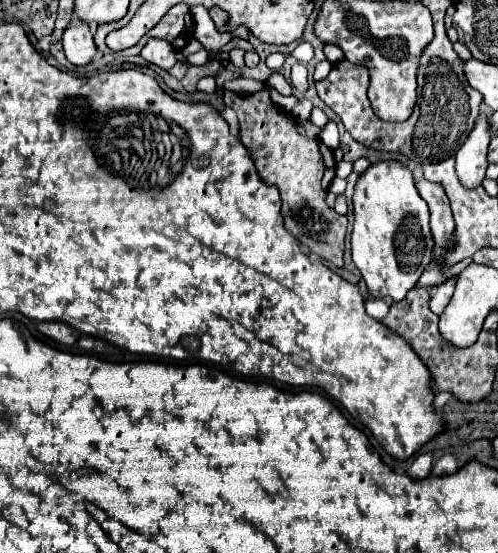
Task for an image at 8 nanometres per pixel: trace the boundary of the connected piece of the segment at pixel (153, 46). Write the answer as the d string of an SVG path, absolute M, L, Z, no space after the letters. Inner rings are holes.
M151 37L147 41L147 45L143 47L141 51L141 57L149 63L155 63L157 67L169 71L175 63L177 63L177 49L173 43L165 41L165 39L157 39L157 37Z

